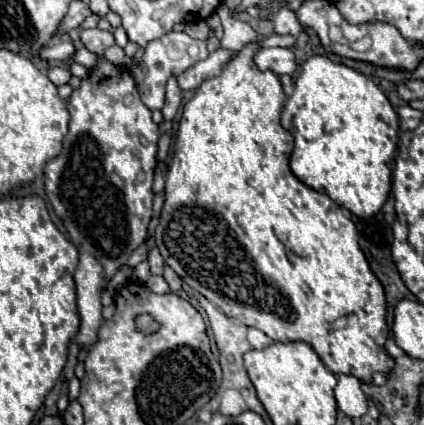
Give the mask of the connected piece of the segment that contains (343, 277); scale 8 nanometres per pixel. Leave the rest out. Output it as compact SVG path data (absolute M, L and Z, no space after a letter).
M247 43L241 51L237 51L227 65L223 67L221 75L205 79L193 99L189 99L183 107L183 115L179 121L179 129L177 129L177 137L175 137L175 151L165 175L165 205L159 217L159 225L155 227L155 241L157 241L157 249L163 255L165 263L195 291L199 291L201 295L205 295L217 309L221 309L227 317L235 319L237 323L249 325L249 327L257 327L261 329L265 335L269 335L273 341L305 341L309 343L315 353L319 355L319 359L335 373L335 375L353 375L363 383L371 383L371 375L375 371L381 373L389 373L389 369L393 367L393 359L385 353L383 343L389 337L389 327L385 321L385 293L381 283L377 281L377 277L371 273L369 263L363 255L363 251L359 249L359 235L357 229L353 225L351 219L347 219L341 213L341 207L337 203L333 203L325 193L319 193L311 187L307 187L305 183L301 183L289 167L289 155L293 151L293 137L289 131L285 131L279 123L281 117L281 109L285 105L285 93L281 87L279 77L273 71L259 71L255 67L255 51L261 49L261 43Z

